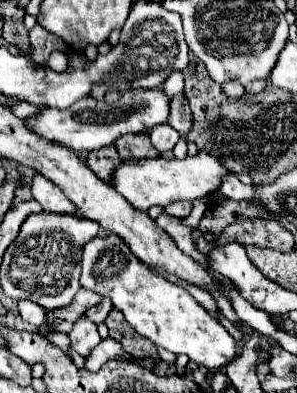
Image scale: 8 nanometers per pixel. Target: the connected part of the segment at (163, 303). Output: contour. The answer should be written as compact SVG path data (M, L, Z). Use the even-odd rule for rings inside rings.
M114 233L104 237L98 235L84 245L80 285L110 299L114 307L124 313L136 333L148 337L154 345L164 347L166 351L176 355L184 353L210 371L220 371L236 357L234 337L214 321L184 287L170 283L162 275L154 275L144 263L140 263L124 239Z

